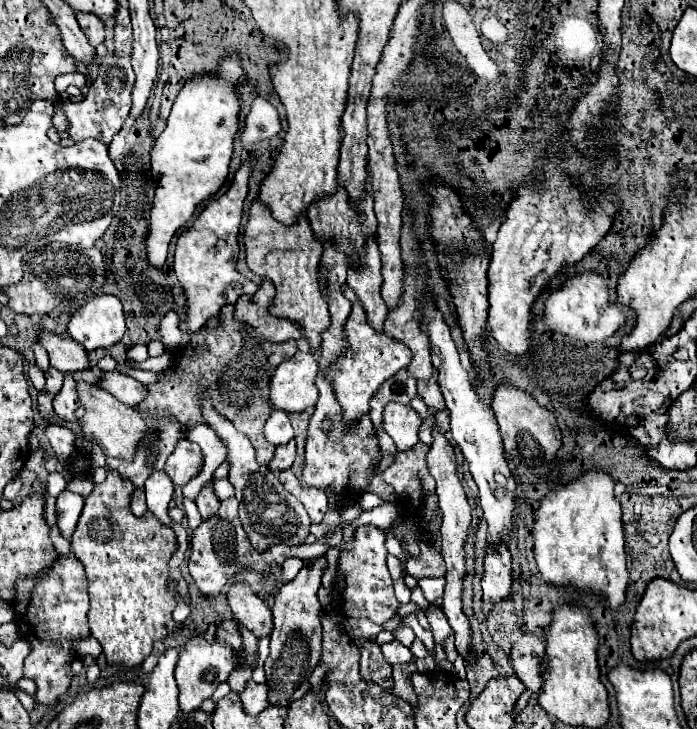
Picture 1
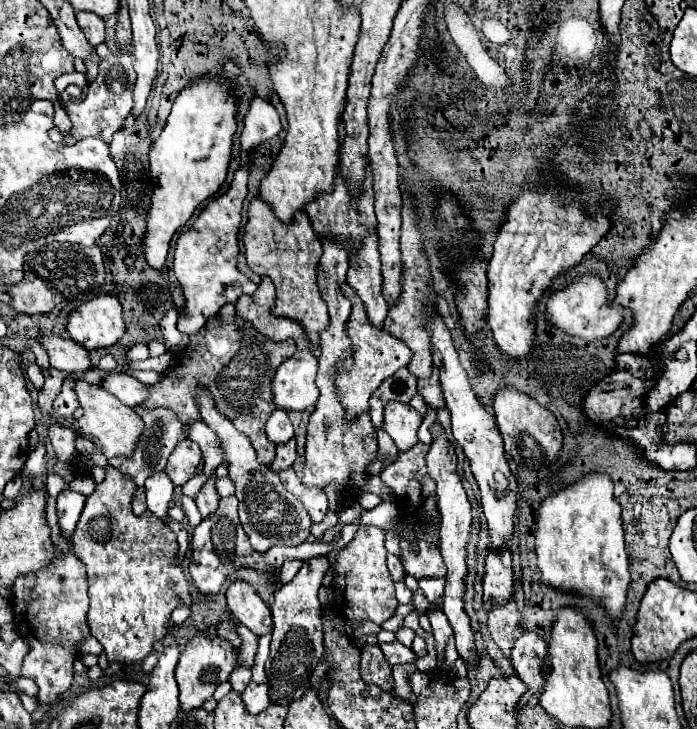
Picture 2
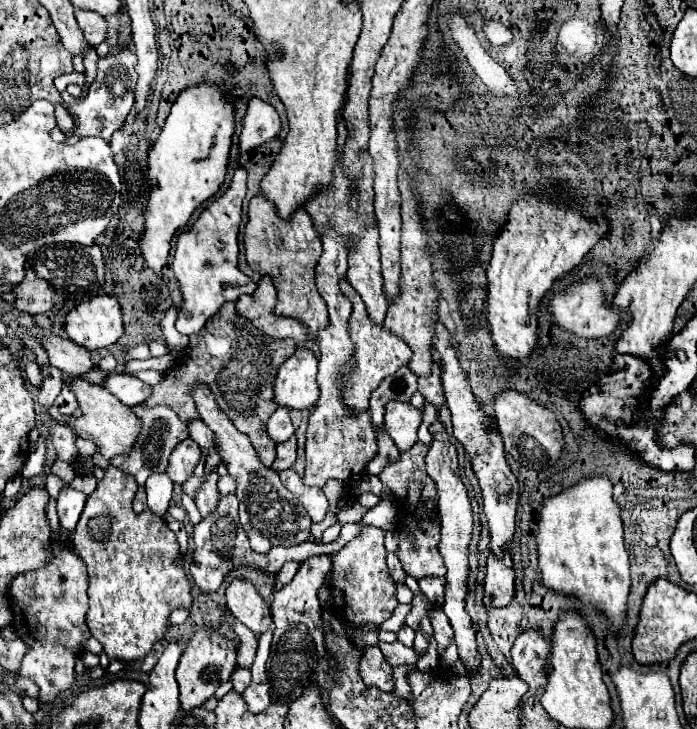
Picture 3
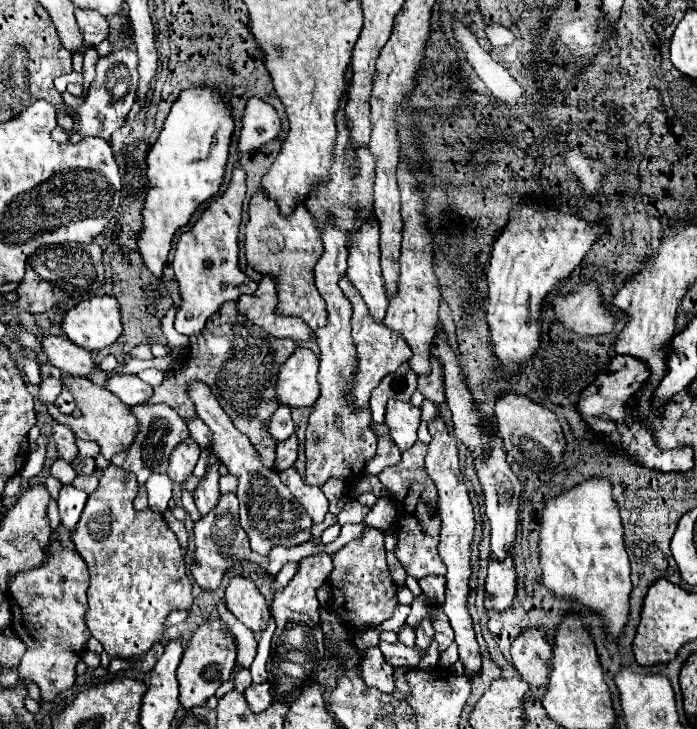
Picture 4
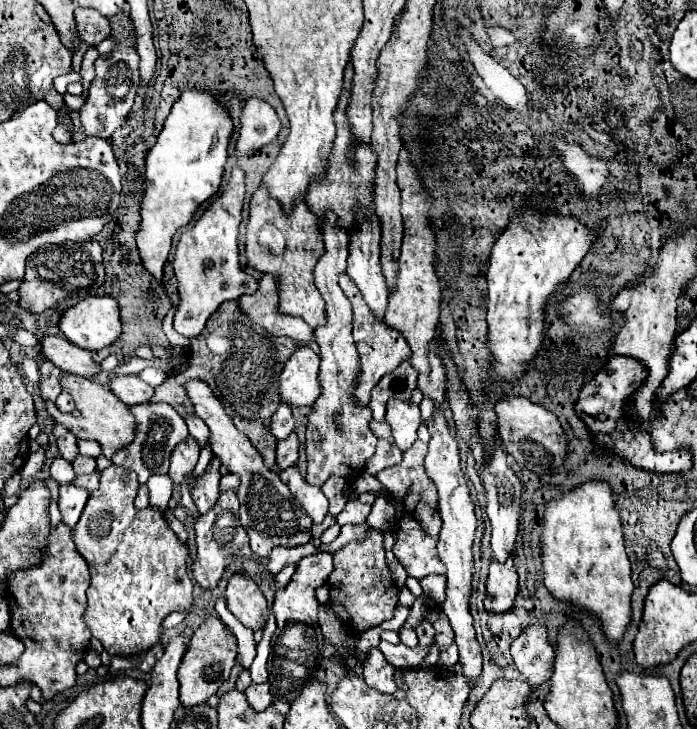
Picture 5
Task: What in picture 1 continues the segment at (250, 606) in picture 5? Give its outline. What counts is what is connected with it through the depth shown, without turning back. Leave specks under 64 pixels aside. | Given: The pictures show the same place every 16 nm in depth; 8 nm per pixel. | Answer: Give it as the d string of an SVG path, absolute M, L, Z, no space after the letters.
M234 584L228 590L228 606L234 618L256 638L268 636L272 632L270 608L246 584Z

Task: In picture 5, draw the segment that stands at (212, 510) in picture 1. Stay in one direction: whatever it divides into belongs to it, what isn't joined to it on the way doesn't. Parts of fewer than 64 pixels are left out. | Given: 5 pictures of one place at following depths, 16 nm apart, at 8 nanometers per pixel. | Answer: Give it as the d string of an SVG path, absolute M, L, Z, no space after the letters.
M216 458L204 472L204 476L198 480L196 488L192 490L192 498L194 498L194 504L198 506L198 512L200 514L206 514L210 508L214 508L218 496L220 496L220 490L218 490L218 482L220 482L220 460Z

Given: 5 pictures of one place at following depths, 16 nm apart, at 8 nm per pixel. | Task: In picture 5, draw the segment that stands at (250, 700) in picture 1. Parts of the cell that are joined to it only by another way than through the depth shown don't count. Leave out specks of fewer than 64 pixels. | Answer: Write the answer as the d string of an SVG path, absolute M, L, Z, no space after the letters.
M268 682L250 684L244 694L246 694L246 700L248 700L248 704L250 704L250 708L252 708L254 712L262 712L262 710L266 710L266 708L272 704L270 684L268 684Z

